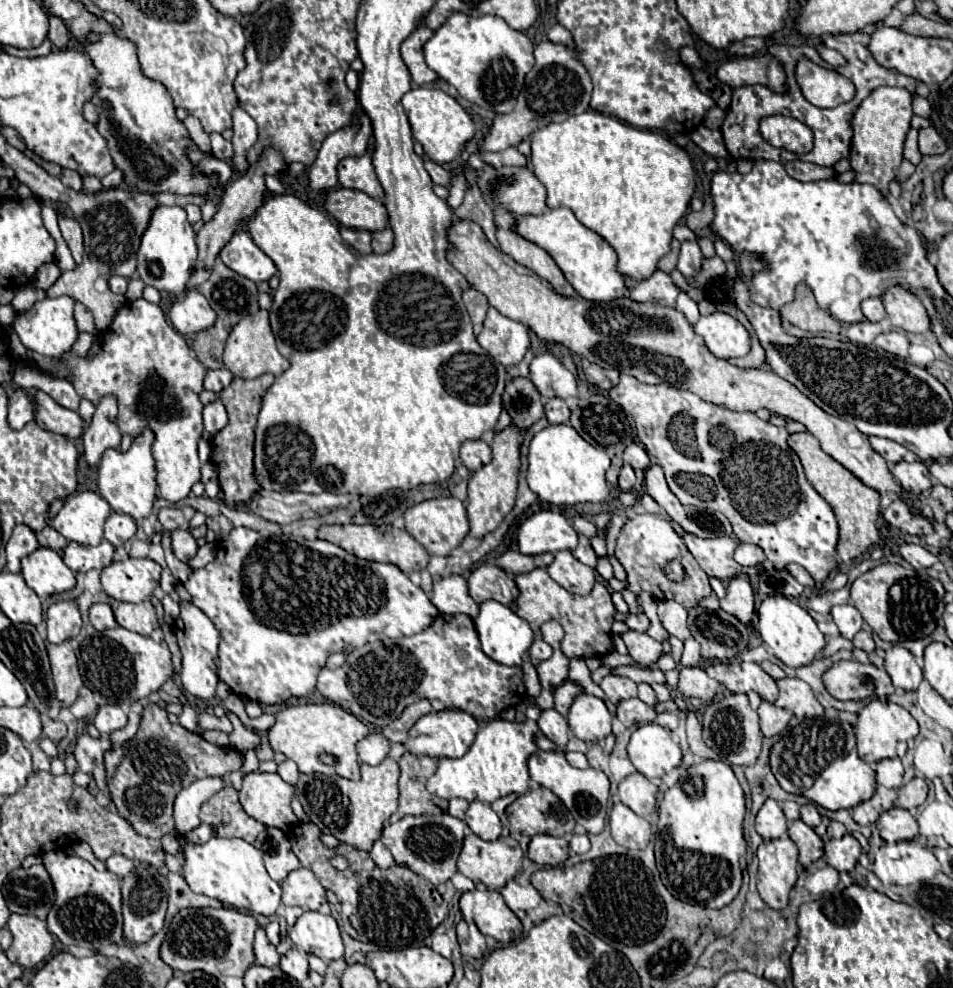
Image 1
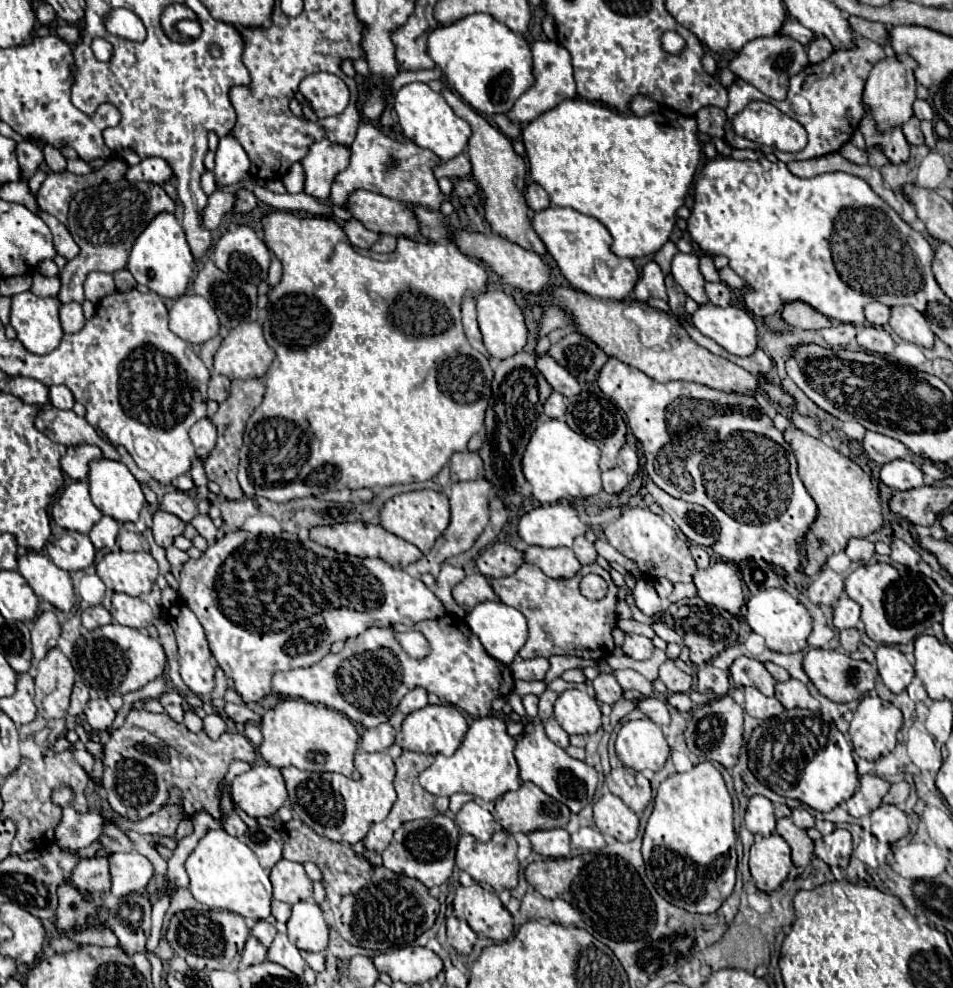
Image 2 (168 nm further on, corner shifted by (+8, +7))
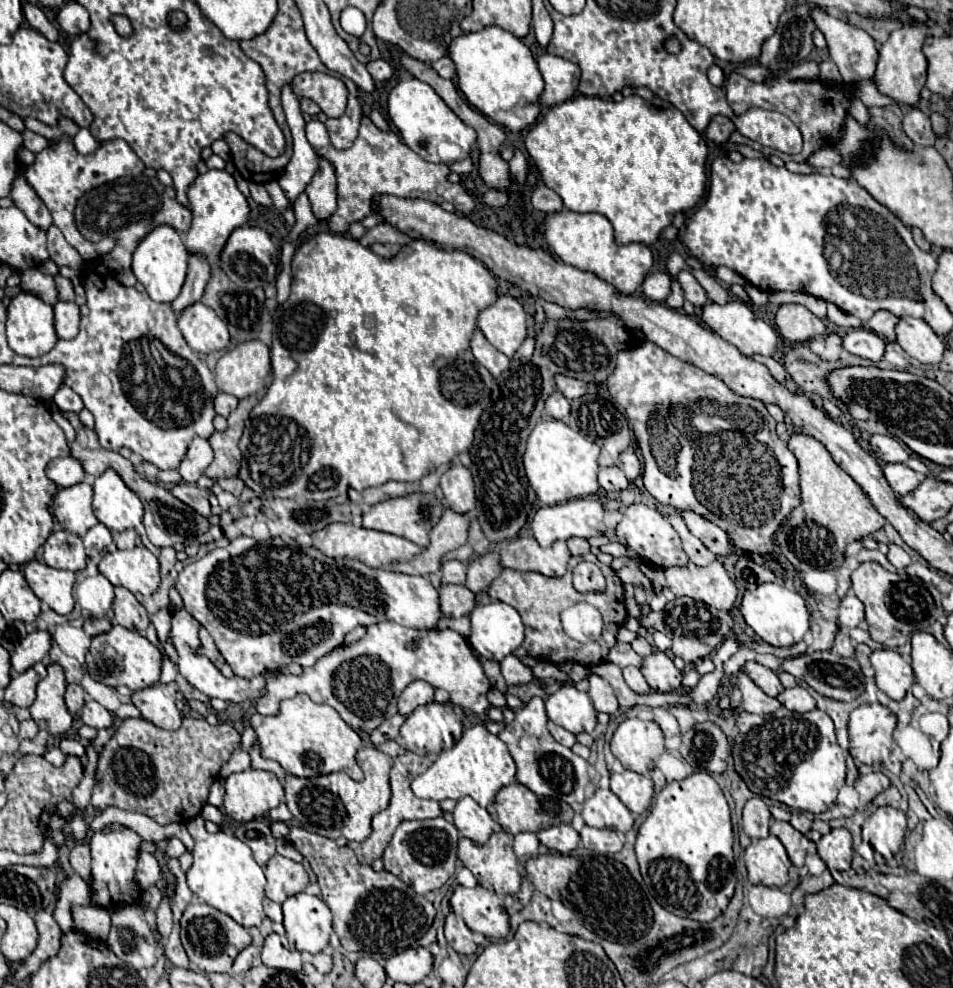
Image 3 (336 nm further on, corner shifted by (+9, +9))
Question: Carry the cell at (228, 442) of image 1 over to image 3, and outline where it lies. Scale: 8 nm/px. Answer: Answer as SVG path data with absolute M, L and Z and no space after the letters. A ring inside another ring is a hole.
M256 395L240 399L238 409L232 411L230 417L228 417L228 431L224 431L224 433L216 431L210 437L210 445L212 445L212 451L214 451L214 461L206 469L208 477L222 479L222 477L238 475L240 459L242 459L238 441L242 437L244 423L246 423L246 419L248 419L248 415L250 415L250 411L256 403L258 403Z

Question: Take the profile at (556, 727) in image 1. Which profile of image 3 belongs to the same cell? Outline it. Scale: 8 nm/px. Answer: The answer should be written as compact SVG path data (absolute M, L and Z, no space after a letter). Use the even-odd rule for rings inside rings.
M548 721L548 731L550 731L552 737L554 737L558 743L562 743L564 747L572 747L572 745L576 743L576 735L572 735L570 731L558 727L558 725L552 723L552 721Z

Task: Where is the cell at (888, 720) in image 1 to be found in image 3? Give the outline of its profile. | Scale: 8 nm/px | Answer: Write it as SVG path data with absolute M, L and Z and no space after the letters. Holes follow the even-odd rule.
M860 705L850 713L848 719L850 755L866 765L880 765L884 759L884 751L888 756L894 745L894 727L896 717L884 705Z

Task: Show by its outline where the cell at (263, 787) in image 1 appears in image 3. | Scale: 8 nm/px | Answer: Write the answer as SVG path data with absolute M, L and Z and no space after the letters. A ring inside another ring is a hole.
M246 769L232 773L224 787L224 811L236 821L260 819L284 801L284 787L278 777L268 771Z

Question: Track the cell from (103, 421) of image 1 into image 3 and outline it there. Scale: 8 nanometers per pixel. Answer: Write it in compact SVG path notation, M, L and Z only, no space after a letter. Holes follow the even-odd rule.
M72 457L52 459L46 465L46 477L56 487L70 487L70 485L80 483L84 479L84 469L82 469L82 463L76 461L76 459L72 459Z

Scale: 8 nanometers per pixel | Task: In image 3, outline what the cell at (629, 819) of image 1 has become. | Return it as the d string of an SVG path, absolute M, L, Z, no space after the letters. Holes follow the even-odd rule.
M598 789L584 801L582 819L588 827L616 829L620 833L630 831L634 825L634 815L610 789Z

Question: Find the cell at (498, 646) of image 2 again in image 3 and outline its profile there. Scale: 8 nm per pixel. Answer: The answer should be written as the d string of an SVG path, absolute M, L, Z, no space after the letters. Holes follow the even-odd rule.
M490 601L474 607L470 645L486 659L502 661L524 641L524 627L518 611L502 601Z

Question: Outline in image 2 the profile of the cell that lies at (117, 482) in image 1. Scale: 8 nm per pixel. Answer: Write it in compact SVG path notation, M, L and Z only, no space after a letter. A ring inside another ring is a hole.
M105 457L91 461L89 487L91 487L91 499L103 515L109 515L117 521L133 521L133 523L139 519L139 513L145 505L145 497L143 497L139 481L133 477L133 473L129 471L129 467L125 463L105 459Z

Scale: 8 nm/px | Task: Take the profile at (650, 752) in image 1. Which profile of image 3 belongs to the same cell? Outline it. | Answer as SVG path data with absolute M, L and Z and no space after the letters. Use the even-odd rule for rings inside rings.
M626 719L614 731L610 741L614 757L630 771L640 775L650 773L664 749L664 733L654 721Z

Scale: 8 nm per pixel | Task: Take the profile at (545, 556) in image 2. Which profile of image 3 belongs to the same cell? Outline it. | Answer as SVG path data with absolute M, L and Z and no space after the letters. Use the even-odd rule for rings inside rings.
M516 537L498 549L502 567L516 571L536 571L546 577L562 577L570 551L566 541L558 541L552 547L540 547L534 537Z

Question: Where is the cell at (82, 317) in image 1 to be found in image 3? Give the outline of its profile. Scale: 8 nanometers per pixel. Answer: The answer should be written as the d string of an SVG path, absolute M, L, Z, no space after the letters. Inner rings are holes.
M56 303L54 305L54 327L58 339L74 339L78 335L78 323L80 323L80 309L72 303Z

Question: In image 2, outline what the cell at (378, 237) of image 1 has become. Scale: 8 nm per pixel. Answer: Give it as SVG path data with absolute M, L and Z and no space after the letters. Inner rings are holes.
M381 235L379 241L371 247L371 251L375 253L391 253L397 245L397 237L395 235Z

